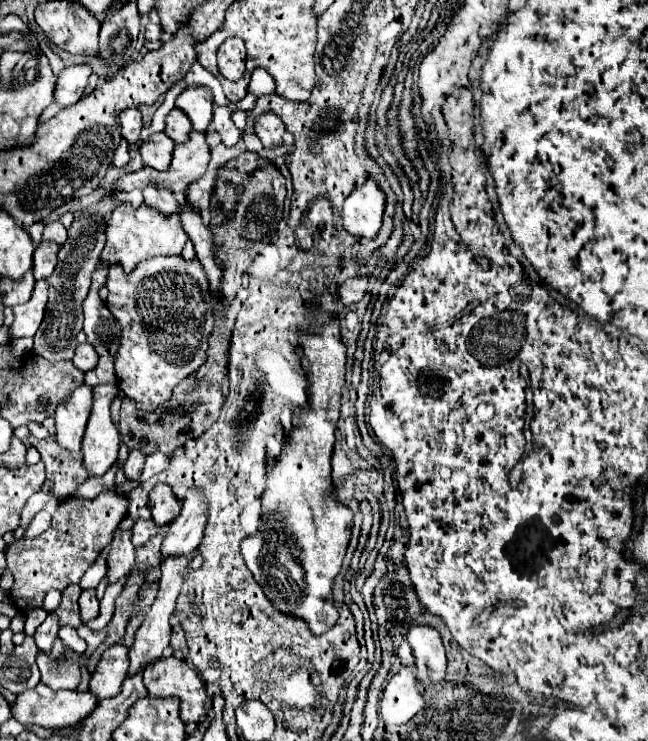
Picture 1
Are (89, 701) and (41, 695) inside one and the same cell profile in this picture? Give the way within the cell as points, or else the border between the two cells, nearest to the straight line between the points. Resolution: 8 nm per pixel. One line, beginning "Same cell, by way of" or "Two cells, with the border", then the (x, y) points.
Same cell, by way of (64, 711)

